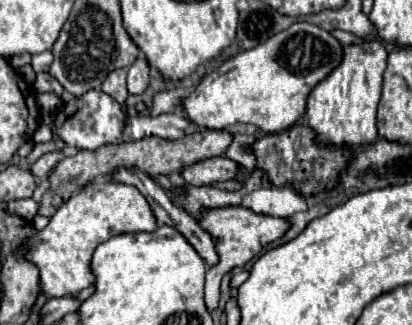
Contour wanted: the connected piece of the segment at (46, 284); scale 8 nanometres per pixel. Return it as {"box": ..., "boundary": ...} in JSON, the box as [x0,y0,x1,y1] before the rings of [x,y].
{"box":[22,183,156,297],"boundary":[[[90,183],[74,193],[50,217],[50,223],[28,237],[22,245],[26,261],[40,271],[40,289],[46,297],[66,297],[92,285],[94,277],[88,269],[94,249],[120,233],[140,233],[156,229],[156,217],[144,195],[124,183]]]}

